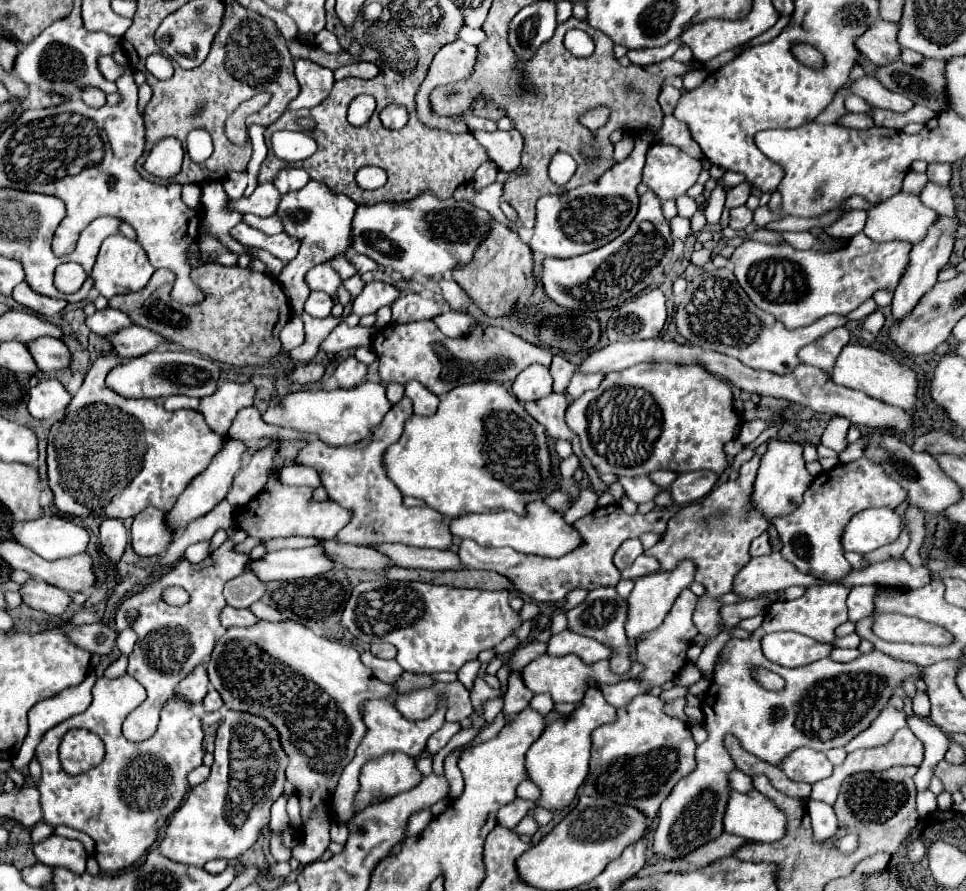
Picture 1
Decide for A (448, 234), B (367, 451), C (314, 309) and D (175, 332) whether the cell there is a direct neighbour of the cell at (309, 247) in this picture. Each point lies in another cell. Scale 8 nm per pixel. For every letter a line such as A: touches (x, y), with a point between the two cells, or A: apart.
A: touches (350, 226)
B: apart
C: touches (305, 301)
D: touches (285, 295)

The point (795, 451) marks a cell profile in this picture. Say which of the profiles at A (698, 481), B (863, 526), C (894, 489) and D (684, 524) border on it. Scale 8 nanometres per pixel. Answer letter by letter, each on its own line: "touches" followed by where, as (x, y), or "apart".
A: apart
B: apart
C: touches (797, 507)
D: touches (751, 493)

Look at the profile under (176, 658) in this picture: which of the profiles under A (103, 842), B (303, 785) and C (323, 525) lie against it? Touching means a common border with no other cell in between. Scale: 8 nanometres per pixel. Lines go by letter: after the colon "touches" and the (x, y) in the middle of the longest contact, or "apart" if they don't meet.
A: touches (138, 706)
B: touches (211, 653)
C: touches (240, 551)

